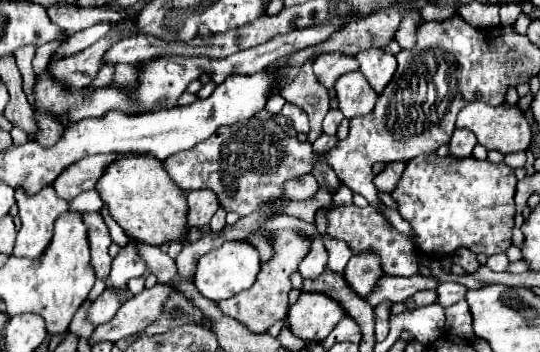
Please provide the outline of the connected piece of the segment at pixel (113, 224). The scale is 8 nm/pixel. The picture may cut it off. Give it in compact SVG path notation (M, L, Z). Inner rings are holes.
M103 205L103 209L99 211L101 215L103 215L103 219L105 219L105 223L107 223L107 227L109 227L109 231L111 231L111 239L117 243L117 245L121 245L121 247L125 247L127 245L127 235L125 235L125 231L121 231L121 227L117 225L117 221L109 215L109 211L107 211L107 207Z

